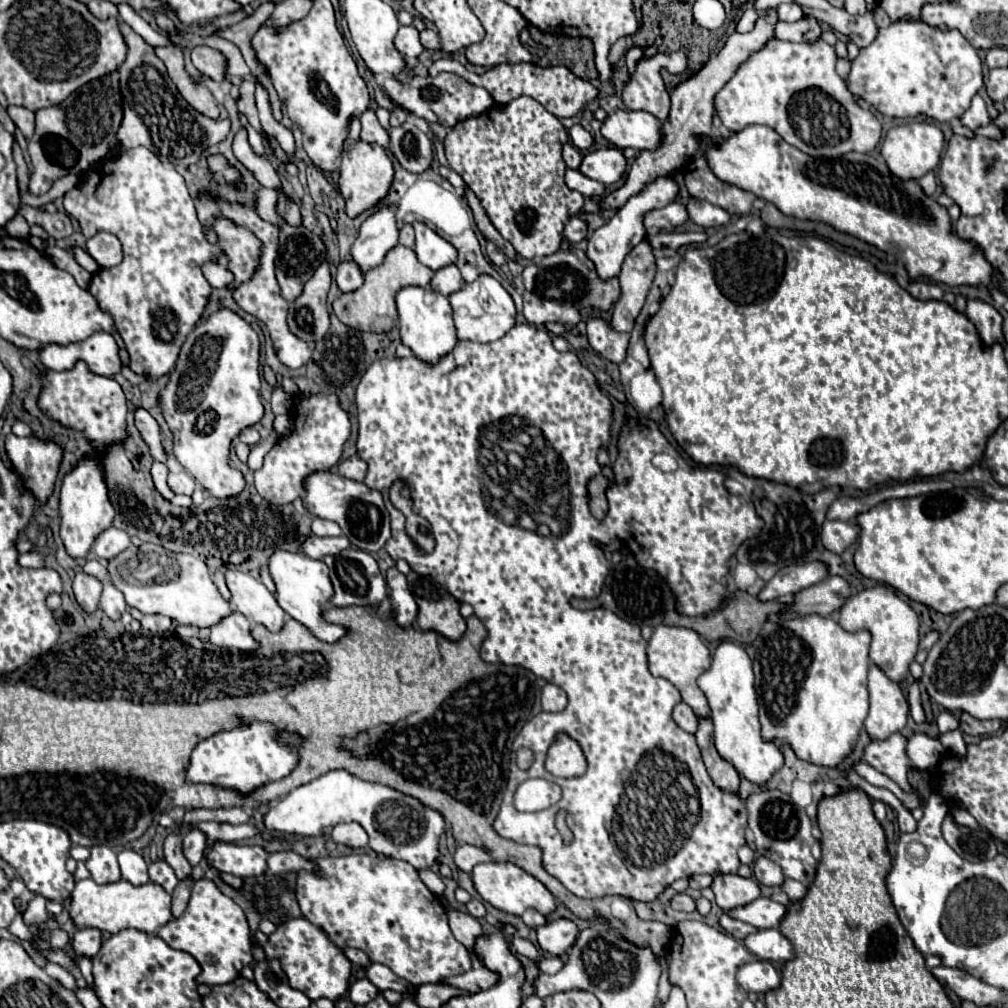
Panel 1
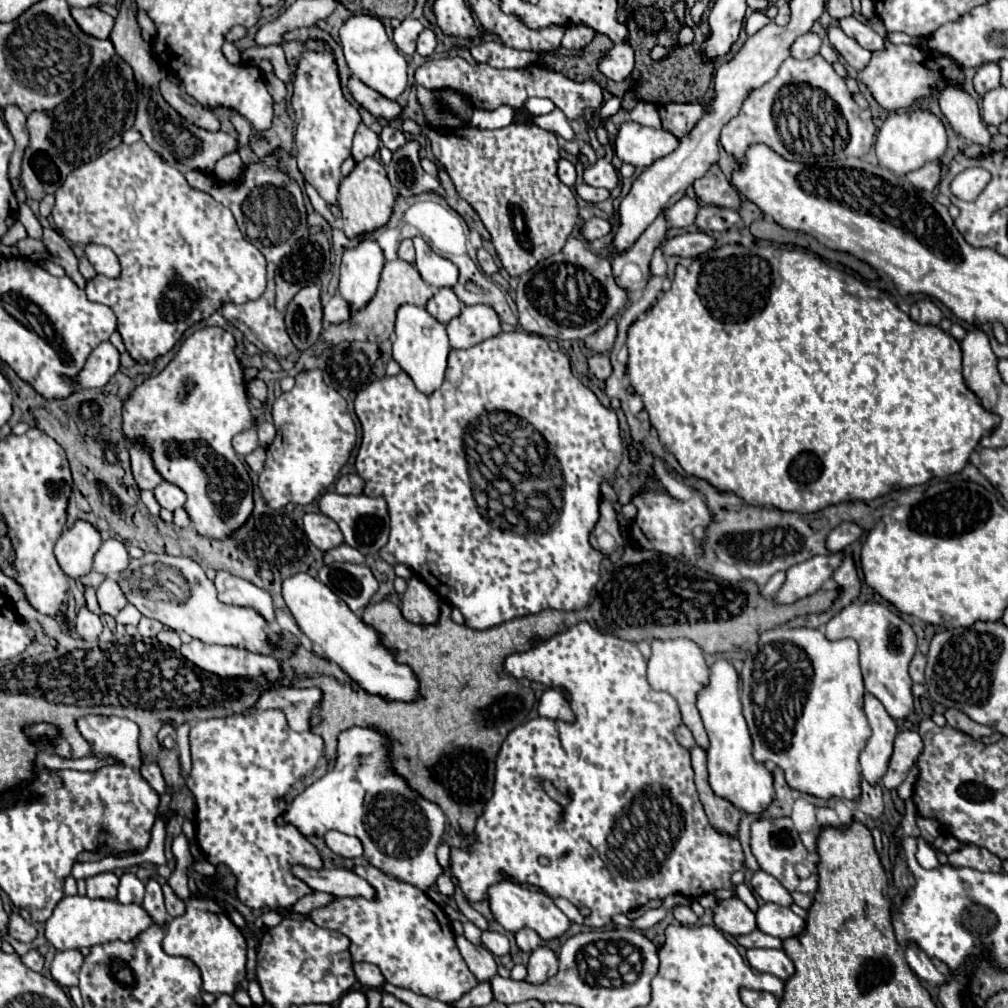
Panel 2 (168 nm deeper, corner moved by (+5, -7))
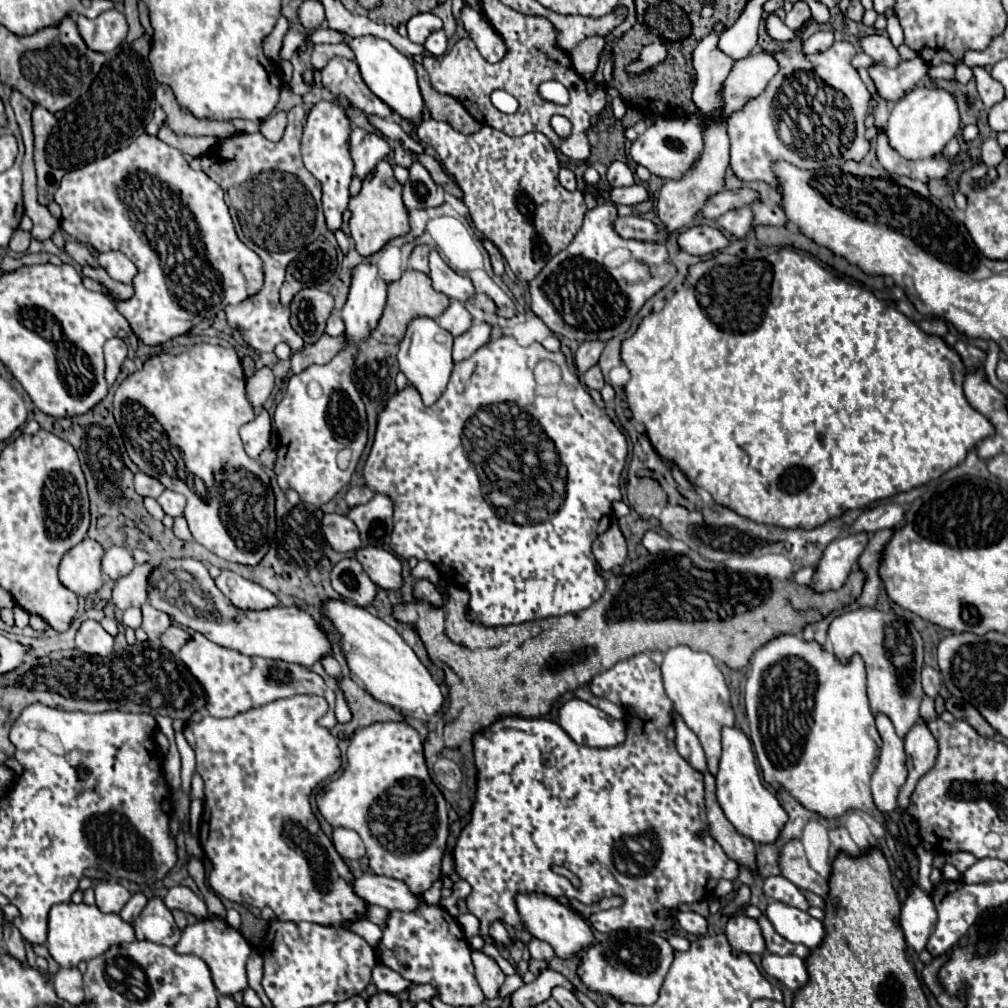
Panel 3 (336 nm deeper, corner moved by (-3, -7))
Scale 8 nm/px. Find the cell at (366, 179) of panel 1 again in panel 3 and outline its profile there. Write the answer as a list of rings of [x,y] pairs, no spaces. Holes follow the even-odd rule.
[[[378,162],[376,168],[364,178],[362,182],[362,190],[350,198],[350,236],[354,240],[354,246],[358,250],[358,254],[362,256],[370,256],[374,252],[378,252],[390,238],[402,236],[410,230],[408,226],[408,212],[406,206],[402,202],[402,186],[400,182],[394,178],[392,166],[388,162]]]

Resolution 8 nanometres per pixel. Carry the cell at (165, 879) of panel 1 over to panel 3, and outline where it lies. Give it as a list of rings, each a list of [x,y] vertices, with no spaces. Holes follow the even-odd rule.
[[[160,896],[148,900],[142,914],[134,920],[134,926],[138,940],[150,940],[170,948],[180,940],[180,928]]]

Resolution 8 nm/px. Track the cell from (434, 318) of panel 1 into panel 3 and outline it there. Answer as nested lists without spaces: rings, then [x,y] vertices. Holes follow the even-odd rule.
[[[420,316],[408,324],[406,334],[400,342],[400,350],[398,350],[400,370],[406,374],[408,382],[420,392],[426,406],[432,406],[442,396],[442,392],[446,390],[446,384],[450,380],[450,374],[454,368],[452,340],[454,340],[454,336],[448,330],[440,328],[434,318]]]

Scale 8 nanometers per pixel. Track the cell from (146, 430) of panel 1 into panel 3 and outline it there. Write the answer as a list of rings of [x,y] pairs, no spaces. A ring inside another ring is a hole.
[[[136,472],[136,492],[140,496],[152,496],[152,498],[158,498],[166,488],[162,486],[160,480],[156,480],[154,476],[146,474],[146,472]]]

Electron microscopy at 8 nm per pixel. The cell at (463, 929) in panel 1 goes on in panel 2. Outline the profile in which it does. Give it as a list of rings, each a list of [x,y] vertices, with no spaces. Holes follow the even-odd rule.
[[[458,936],[456,942],[462,952],[462,958],[466,960],[470,972],[476,976],[478,982],[488,982],[490,978],[494,978],[498,974],[492,952],[488,952],[484,946],[474,946],[464,936]]]

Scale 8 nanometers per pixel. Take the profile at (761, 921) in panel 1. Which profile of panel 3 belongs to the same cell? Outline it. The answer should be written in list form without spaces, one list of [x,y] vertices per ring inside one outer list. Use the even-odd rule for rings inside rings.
[[[770,902],[766,908],[766,916],[782,938],[804,944],[810,950],[816,948],[824,938],[824,926],[820,920],[784,902]]]

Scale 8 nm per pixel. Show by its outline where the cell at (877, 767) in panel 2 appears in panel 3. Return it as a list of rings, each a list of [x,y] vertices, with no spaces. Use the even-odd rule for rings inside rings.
[[[876,714],[876,726],[882,736],[882,752],[872,774],[872,796],[882,812],[892,812],[898,806],[898,790],[906,780],[904,742],[886,714]]]

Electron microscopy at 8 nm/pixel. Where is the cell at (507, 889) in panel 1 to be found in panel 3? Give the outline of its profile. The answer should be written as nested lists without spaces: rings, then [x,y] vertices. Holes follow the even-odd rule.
[[[520,892],[520,894],[516,894],[514,900],[516,900],[516,908],[518,908],[520,920],[524,924],[524,930],[530,932],[534,938],[548,942],[554,948],[556,956],[570,958],[578,950],[588,948],[592,944],[594,936],[592,936],[588,922],[578,912],[574,912],[570,906],[560,904],[556,898],[552,898],[548,894],[540,894],[540,892],[530,892],[530,894]]]

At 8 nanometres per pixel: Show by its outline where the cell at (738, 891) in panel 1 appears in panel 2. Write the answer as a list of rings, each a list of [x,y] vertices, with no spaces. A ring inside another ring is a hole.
[[[728,898],[720,900],[720,904],[714,908],[714,924],[724,934],[742,936],[756,928],[756,918],[742,900]]]

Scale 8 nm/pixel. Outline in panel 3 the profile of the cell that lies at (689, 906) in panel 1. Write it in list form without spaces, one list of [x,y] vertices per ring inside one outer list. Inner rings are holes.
[[[678,912],[676,920],[690,934],[696,934],[696,936],[706,934],[706,918],[700,916],[698,912]]]

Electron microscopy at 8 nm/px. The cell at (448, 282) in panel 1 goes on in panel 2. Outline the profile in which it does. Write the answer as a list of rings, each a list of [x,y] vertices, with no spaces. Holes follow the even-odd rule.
[[[442,288],[438,290],[430,302],[426,304],[426,310],[440,322],[440,324],[448,324],[452,318],[456,318],[456,314],[460,314],[462,310],[462,302],[458,300],[458,296],[454,294],[454,290],[450,288]]]

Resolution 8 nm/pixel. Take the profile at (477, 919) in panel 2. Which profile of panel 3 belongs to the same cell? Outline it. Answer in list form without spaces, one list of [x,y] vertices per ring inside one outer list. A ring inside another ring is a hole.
[[[492,922],[490,924],[490,936],[496,940],[496,942],[500,942],[500,944],[504,944],[504,946],[508,946],[510,944],[510,938],[508,938],[508,932],[506,932],[506,928],[504,928],[504,924],[502,922]]]

